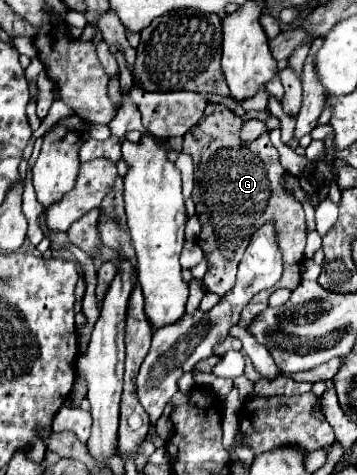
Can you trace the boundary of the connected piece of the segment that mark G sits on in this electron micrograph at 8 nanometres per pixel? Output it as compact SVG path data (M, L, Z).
M209 104L201 122L183 136L183 152L189 154L195 164L193 200L201 222L197 244L207 258L207 274L203 284L219 298L233 288L237 266L251 234L269 220L273 220L277 244L283 252L283 260L287 262L287 278L281 278L273 290L295 290L301 284L301 262L307 236L301 202L281 188L281 180L287 170L279 164L279 154L269 140L269 132L243 146L239 140L239 128L243 122L245 118L233 114L223 104Z

